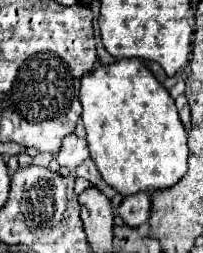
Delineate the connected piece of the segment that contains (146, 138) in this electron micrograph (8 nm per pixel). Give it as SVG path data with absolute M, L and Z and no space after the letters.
M117 60L115 64L99 66L97 70L85 74L81 80L79 100L83 104L83 124L87 134L87 144L91 150L91 160L101 172L103 180L115 188L121 196L131 196L137 192L165 190L177 184L187 172L187 132L177 116L177 108L169 92L157 82L157 78L139 60Z

